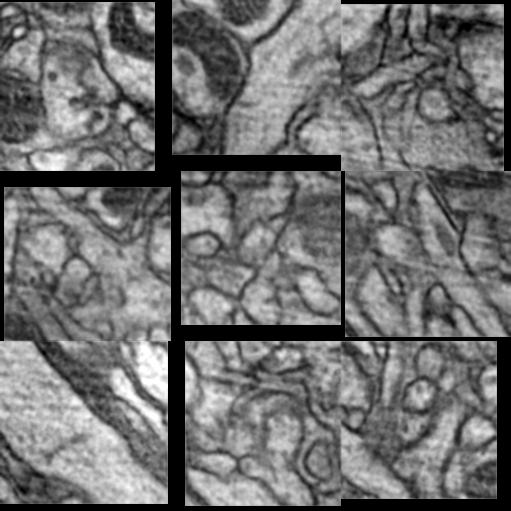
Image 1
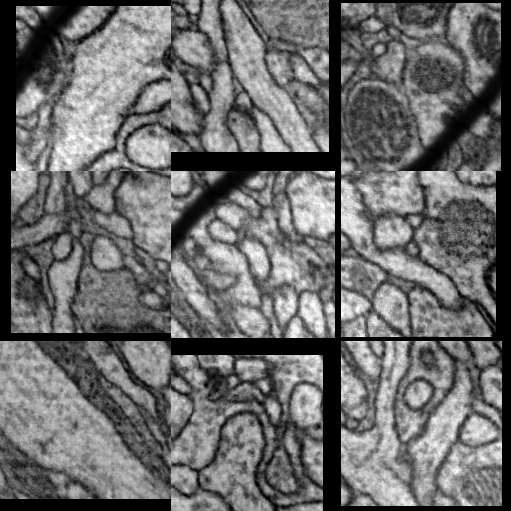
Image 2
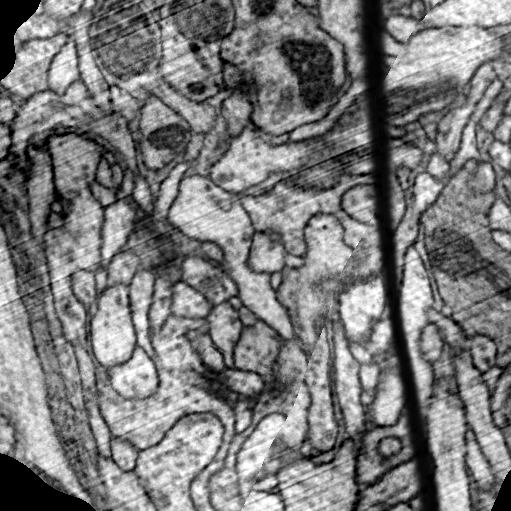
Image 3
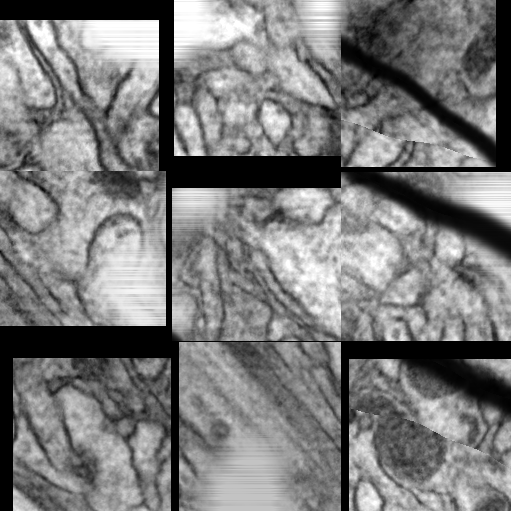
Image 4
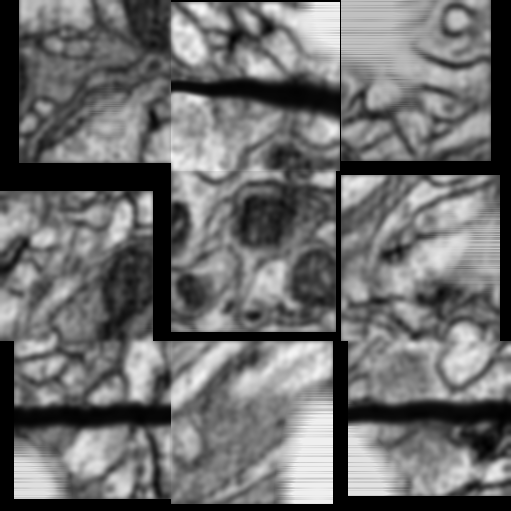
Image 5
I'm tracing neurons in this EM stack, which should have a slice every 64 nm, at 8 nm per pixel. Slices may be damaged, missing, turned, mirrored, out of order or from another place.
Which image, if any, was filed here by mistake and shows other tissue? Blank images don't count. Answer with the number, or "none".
none

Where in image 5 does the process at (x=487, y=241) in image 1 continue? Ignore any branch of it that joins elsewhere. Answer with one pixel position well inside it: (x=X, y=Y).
(x=22, y=275)

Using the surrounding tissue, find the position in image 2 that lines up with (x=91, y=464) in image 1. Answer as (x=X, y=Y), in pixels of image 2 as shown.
(x=86, y=452)

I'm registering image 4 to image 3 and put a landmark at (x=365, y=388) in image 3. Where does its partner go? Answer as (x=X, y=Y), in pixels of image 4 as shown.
(x=61, y=31)

